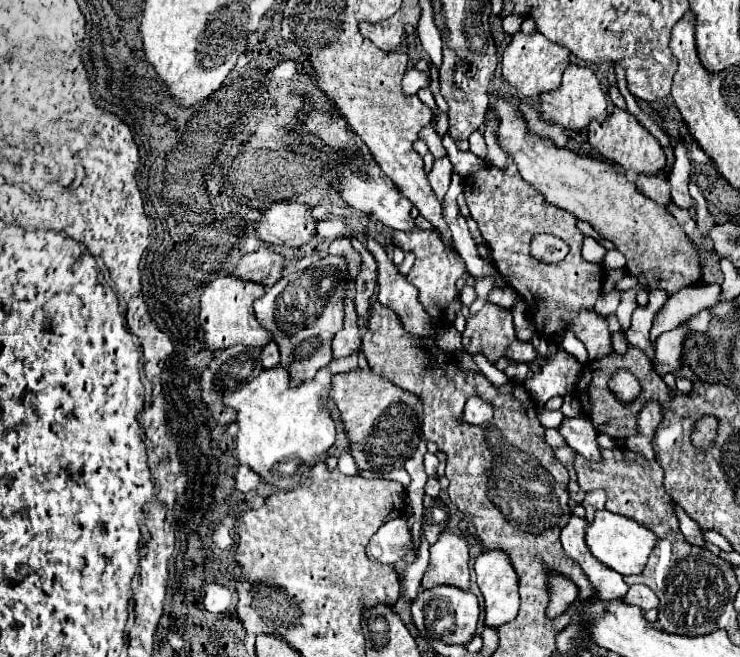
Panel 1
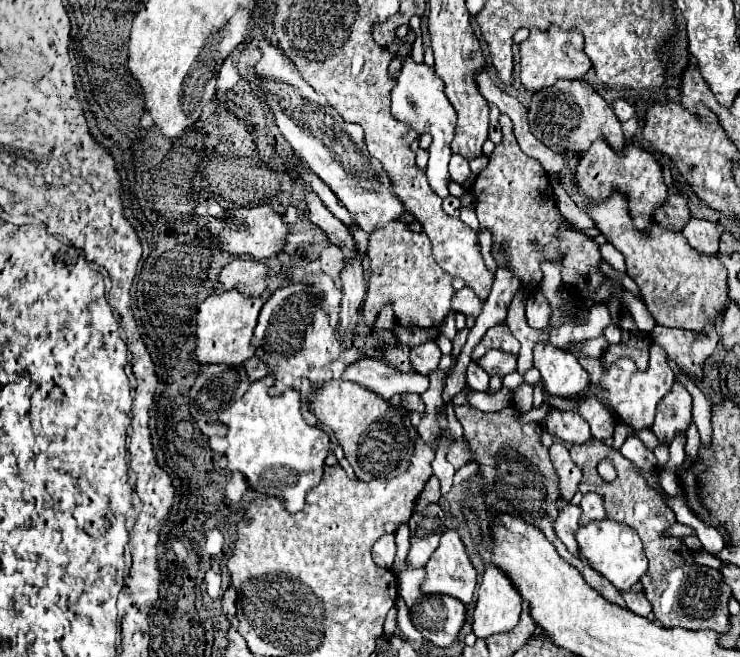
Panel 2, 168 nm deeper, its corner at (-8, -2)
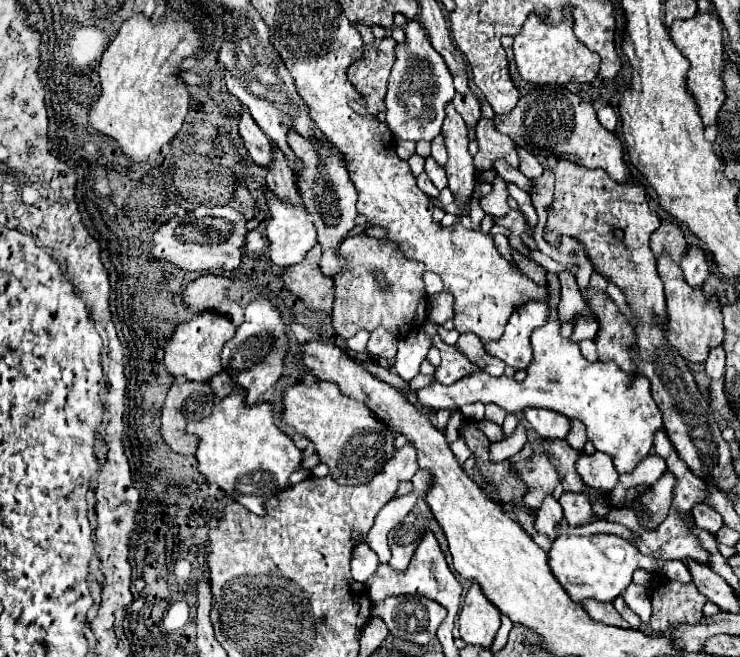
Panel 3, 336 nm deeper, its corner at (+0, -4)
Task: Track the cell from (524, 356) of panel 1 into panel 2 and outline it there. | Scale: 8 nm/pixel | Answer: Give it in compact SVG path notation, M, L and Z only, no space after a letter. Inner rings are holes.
M487 351L481 359L477 359L477 365L487 371L489 375L507 375L517 369L517 357L511 357L503 351Z

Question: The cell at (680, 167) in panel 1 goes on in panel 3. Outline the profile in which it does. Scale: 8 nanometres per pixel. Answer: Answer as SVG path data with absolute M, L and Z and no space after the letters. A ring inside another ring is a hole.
M695 243L687 245L687 251L683 253L681 269L691 287L701 287L707 279L707 269L709 269L707 251L703 251L703 247L699 247Z

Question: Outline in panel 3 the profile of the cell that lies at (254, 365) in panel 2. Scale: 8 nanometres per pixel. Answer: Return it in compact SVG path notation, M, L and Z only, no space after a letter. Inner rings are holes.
M221 371L219 375L215 375L211 379L211 387L215 391L217 397L227 397L231 391L235 391L235 383L231 383L231 375L227 375L227 371Z

